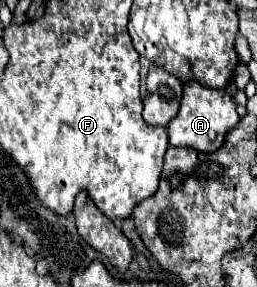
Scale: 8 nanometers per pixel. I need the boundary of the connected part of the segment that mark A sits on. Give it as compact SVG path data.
M188 81L184 85L184 95L180 101L178 115L170 121L168 139L174 147L190 147L202 153L211 153L218 150L224 143L226 133L238 123L236 105L230 99L230 95L222 89L204 89L198 81Z

